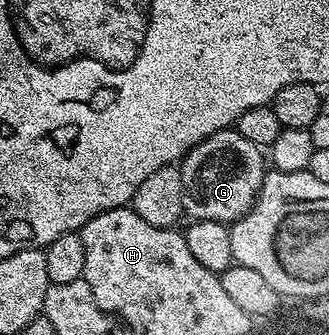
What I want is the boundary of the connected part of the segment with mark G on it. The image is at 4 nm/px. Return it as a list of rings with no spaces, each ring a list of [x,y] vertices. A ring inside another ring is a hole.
[[[228,129],[213,133],[208,139],[197,144],[188,155],[184,155],[181,160],[181,170],[183,189],[189,189],[191,193],[189,210],[186,214],[192,220],[217,221],[230,225],[255,206],[269,167],[265,162],[264,148],[253,145],[253,141],[245,141],[245,137],[241,137],[239,131]],[[201,189],[203,189],[203,203],[201,203]]]

